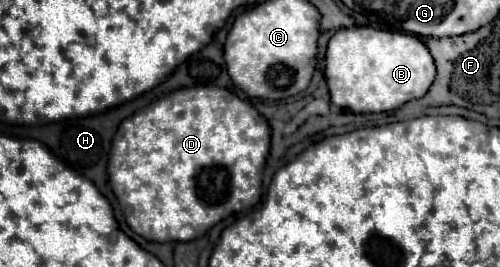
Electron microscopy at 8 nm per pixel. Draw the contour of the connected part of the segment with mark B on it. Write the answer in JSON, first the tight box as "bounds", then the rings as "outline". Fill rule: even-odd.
{"bounds":[324,27,436,113],"outline":[[[350,27],[330,37],[324,75],[334,105],[352,113],[382,113],[398,109],[412,99],[420,99],[430,89],[436,67],[428,47],[414,35],[372,27]]]}

